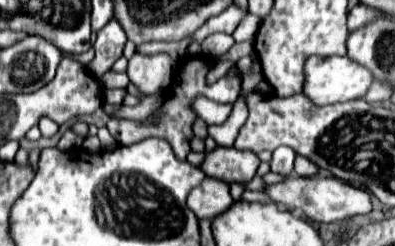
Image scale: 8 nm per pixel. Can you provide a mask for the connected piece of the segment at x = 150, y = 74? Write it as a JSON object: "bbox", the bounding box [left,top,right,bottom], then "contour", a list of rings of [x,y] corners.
{"bbox":[127,53,175,95],"contour":[[[135,53],[129,59],[127,75],[131,83],[139,87],[143,93],[149,95],[163,93],[175,77],[175,59],[169,57],[167,53],[157,53],[157,55]]]}

